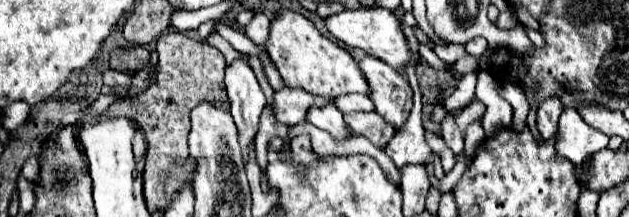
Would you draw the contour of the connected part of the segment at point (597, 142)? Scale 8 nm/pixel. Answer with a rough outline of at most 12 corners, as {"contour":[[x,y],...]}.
{"contour":[[575,107],[559,117],[559,155],[581,165],[607,147]]}

